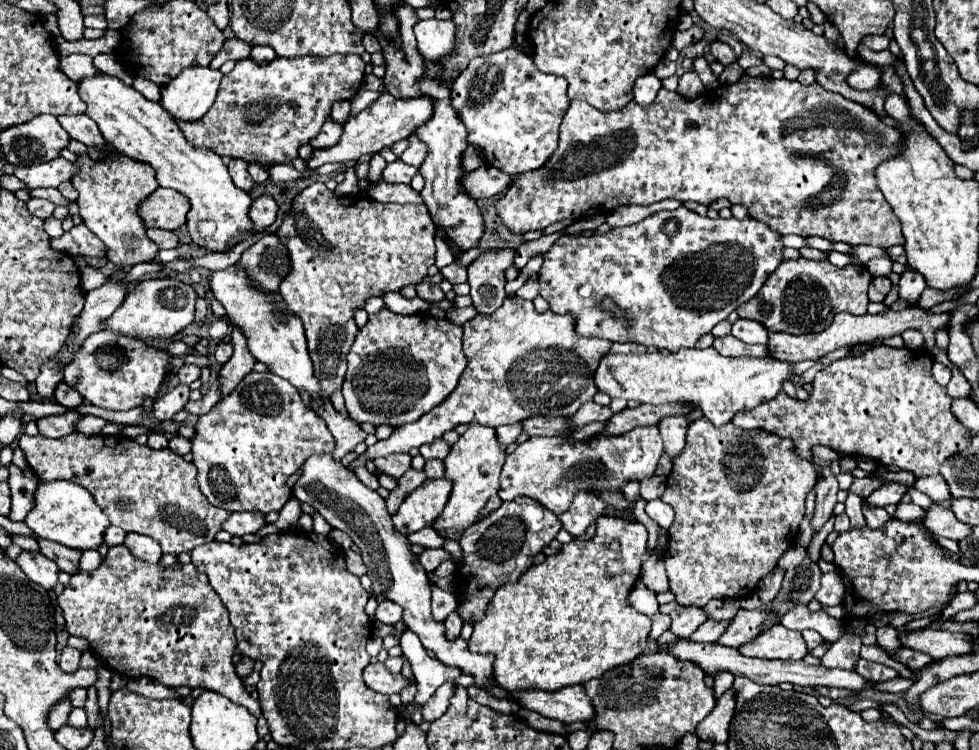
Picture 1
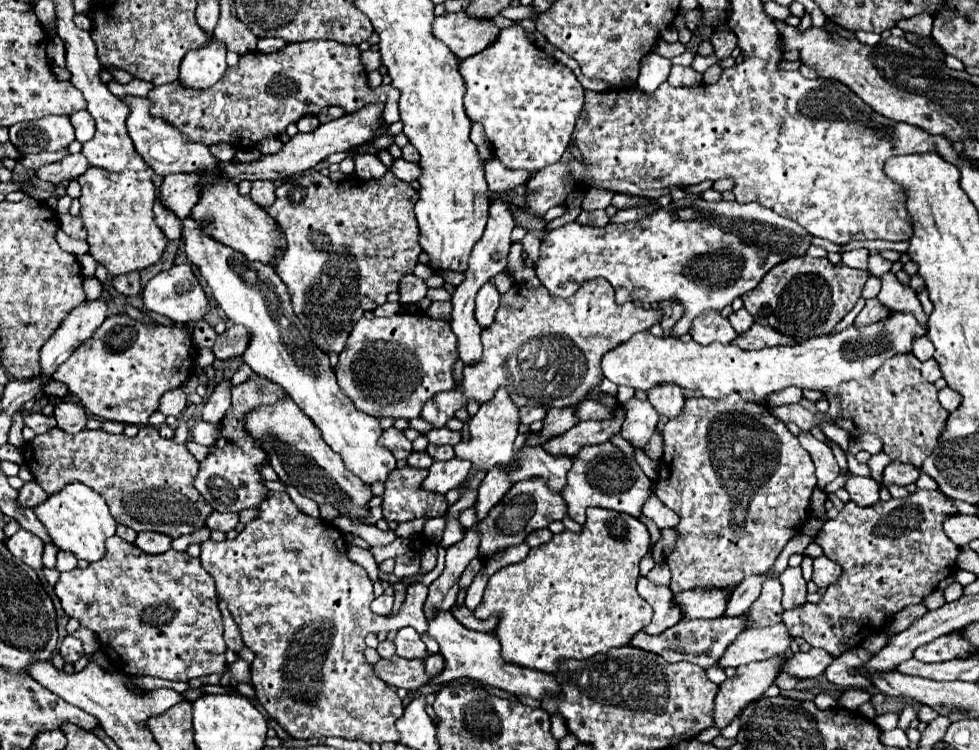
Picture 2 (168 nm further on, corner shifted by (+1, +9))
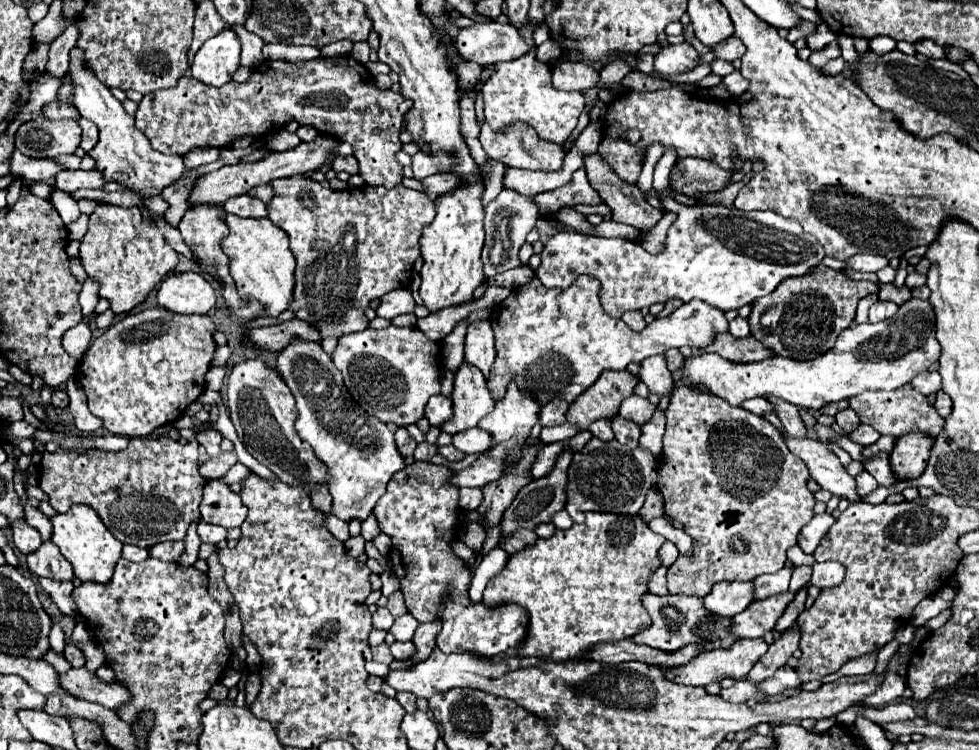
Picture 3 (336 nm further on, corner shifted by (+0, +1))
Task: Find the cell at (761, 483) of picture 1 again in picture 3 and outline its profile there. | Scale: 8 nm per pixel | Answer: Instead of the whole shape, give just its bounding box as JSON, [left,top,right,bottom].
[657,384,815,596]

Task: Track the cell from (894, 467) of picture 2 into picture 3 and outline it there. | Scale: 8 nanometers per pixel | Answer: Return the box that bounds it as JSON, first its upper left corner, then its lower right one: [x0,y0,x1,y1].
[891,434,933,482]

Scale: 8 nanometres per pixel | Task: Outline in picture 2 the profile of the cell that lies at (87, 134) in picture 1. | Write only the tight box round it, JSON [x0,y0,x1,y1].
[70,110,96,144]

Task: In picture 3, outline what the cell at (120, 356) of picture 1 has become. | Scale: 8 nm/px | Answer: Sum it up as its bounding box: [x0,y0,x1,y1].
[75,308,215,438]

